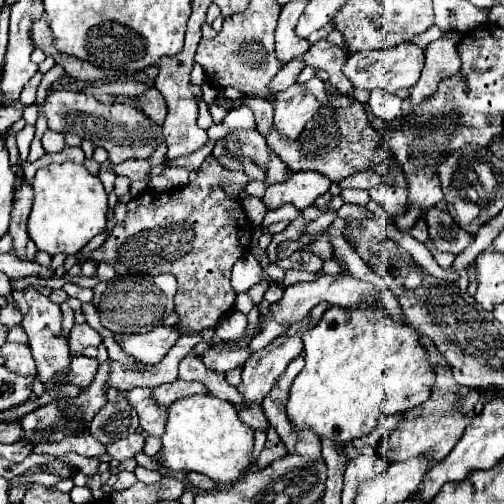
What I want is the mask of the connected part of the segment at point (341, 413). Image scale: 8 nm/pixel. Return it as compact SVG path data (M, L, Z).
M364 302L354 308L330 306L320 322L302 334L306 366L296 376L288 398L288 418L296 428L310 426L320 438L334 438L338 444L346 444L372 432L380 416L416 408L430 398L436 374L420 342L420 334L406 322L396 322L386 312L374 310L386 308L382 302Z

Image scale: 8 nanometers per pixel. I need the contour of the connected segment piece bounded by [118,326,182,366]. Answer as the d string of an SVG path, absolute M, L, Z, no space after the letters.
M158 326L150 334L124 334L118 344L142 364L158 364L182 336L178 326Z

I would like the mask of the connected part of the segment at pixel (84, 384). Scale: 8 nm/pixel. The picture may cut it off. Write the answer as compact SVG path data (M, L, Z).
M76 356L72 358L72 366L66 376L60 376L58 382L72 382L80 388L88 388L98 372L98 360L96 358L86 358L86 356Z

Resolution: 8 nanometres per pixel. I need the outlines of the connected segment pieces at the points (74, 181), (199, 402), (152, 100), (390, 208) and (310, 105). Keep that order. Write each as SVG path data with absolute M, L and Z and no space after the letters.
M64 162L50 164L36 172L32 182L34 204L28 218L28 234L36 242L38 250L56 254L78 254L94 236L106 228L108 200L98 176L90 174L84 164Z
M216 396L182 398L168 406L166 432L162 434L160 460L176 472L200 472L218 486L236 484L250 472L250 456L254 450L254 430L238 418L234 404Z
M148 88L146 92L142 92L140 96L136 96L136 100L142 106L142 112L152 118L152 122L162 122L166 118L168 106L166 100L162 98L162 94L158 94L156 88Z
M380 184L368 192L370 192L370 198L376 200L390 218L404 214L408 208L408 190L402 186Z
M296 84L294 88L276 94L276 98L272 100L274 128L282 138L296 140L312 114L318 112L320 102L312 94L302 94L302 90L304 84Z

